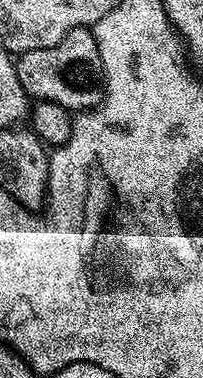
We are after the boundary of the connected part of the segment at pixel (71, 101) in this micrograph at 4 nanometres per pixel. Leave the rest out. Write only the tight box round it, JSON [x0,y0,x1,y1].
[16,27,105,113]

